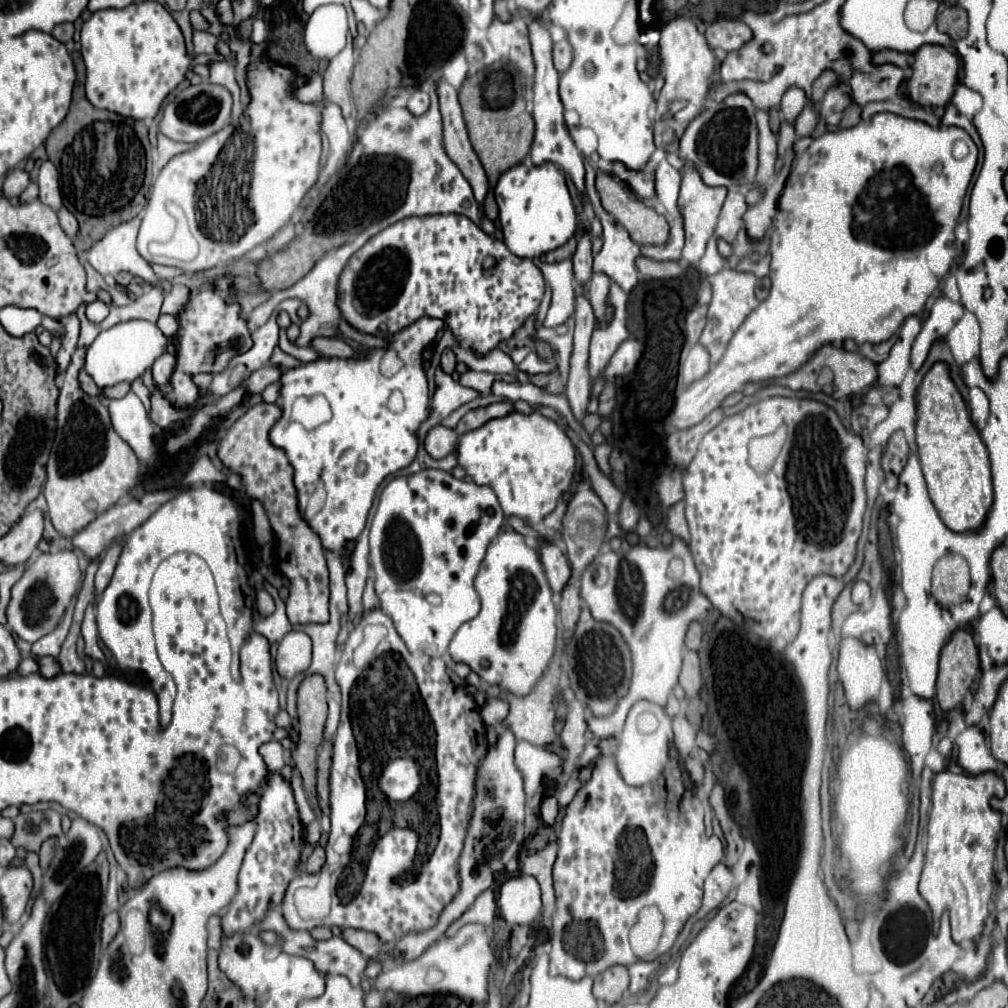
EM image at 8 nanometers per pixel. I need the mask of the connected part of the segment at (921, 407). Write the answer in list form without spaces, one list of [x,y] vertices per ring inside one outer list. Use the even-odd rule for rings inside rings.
[[[936,362],[924,376],[916,394],[916,409],[918,458],[938,516],[952,532],[980,528],[994,498],[990,458],[944,362]]]

